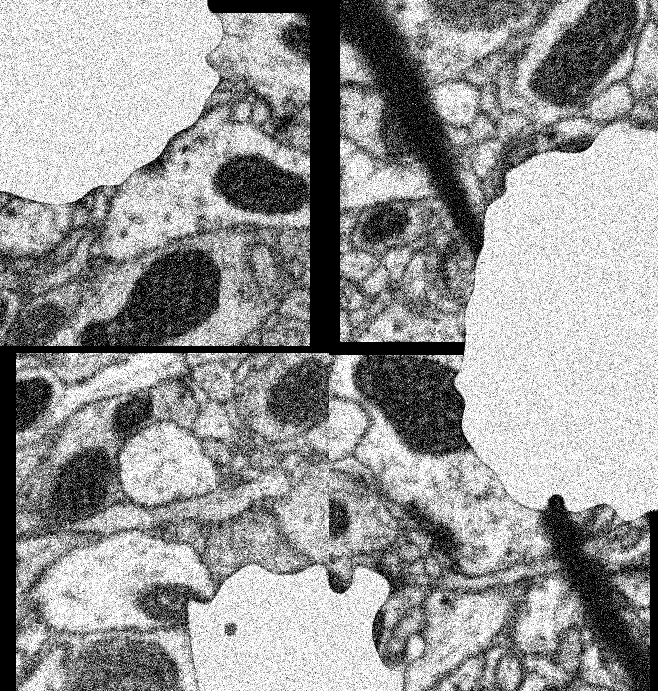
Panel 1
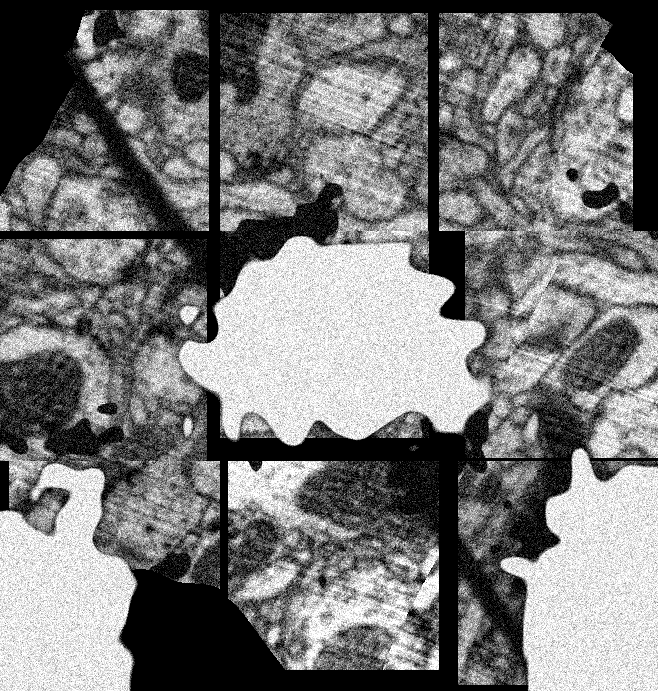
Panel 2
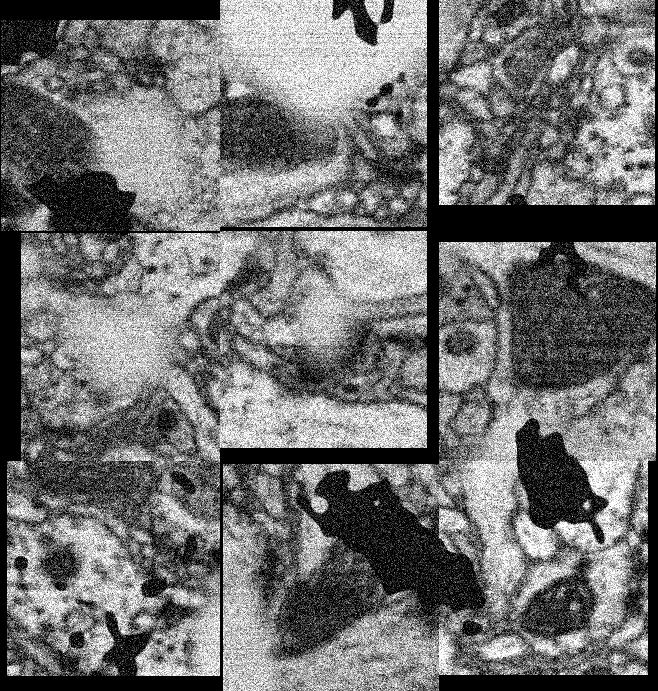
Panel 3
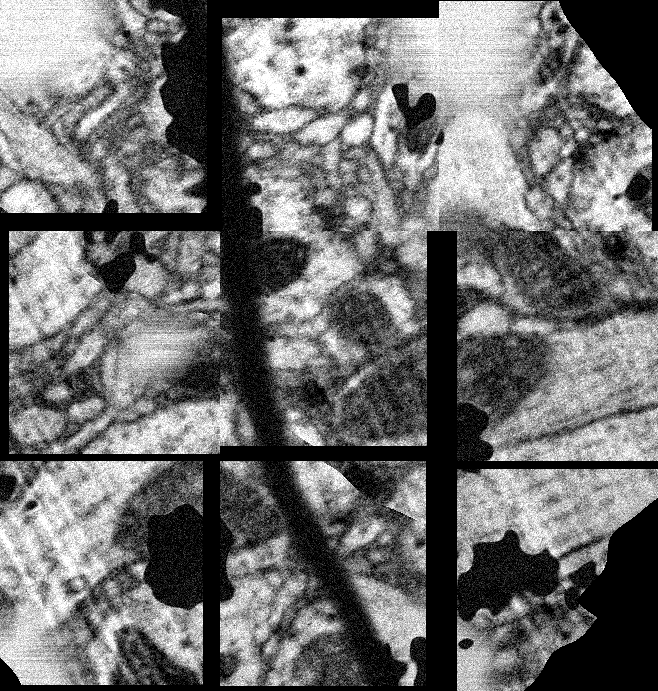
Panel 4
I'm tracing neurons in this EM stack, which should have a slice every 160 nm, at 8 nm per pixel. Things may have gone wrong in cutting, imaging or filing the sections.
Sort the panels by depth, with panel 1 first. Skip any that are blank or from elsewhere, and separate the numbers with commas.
1, 2, 4, 3

